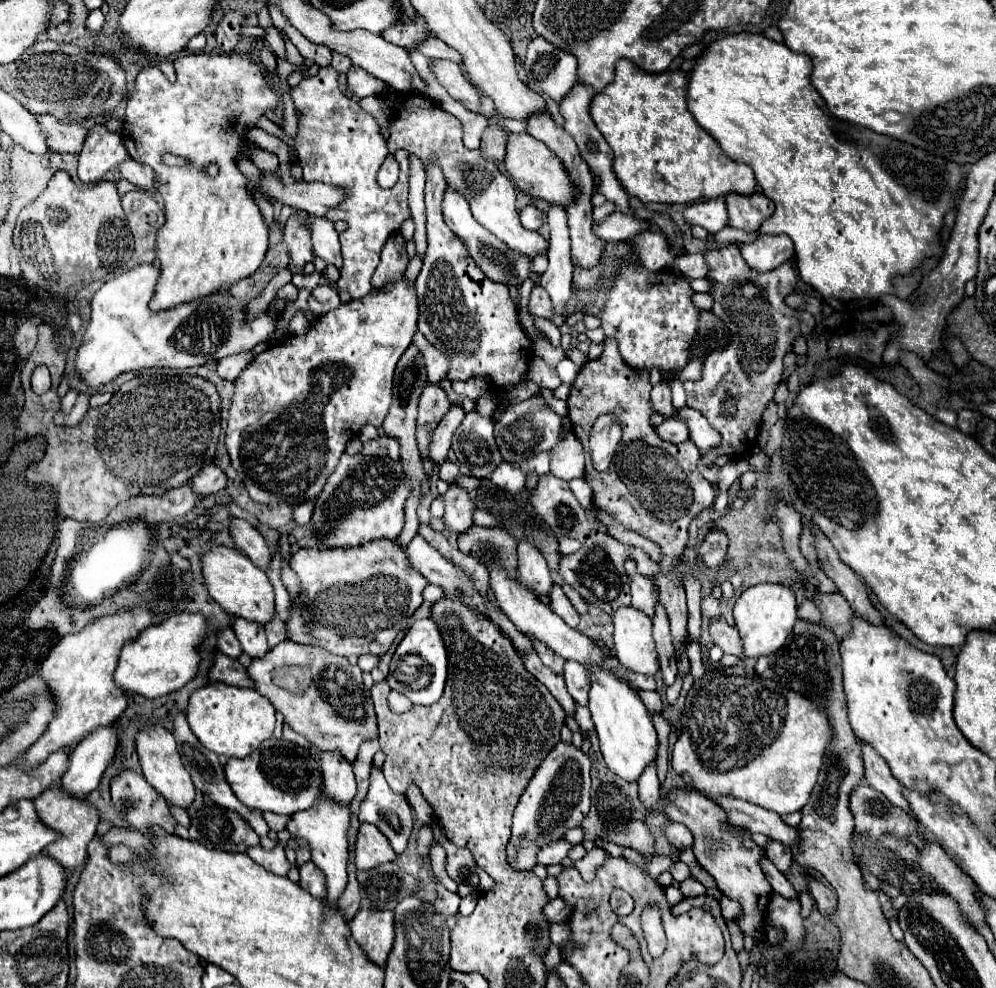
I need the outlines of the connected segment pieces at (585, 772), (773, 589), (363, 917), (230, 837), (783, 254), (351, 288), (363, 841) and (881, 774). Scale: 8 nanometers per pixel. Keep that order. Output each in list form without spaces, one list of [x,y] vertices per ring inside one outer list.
[[[565,743],[555,745],[553,751],[541,761],[513,815],[513,837],[507,843],[507,861],[515,871],[533,869],[539,845],[557,841],[567,829],[581,825],[591,805],[589,767],[589,757],[575,745]]]
[[[763,583],[763,585],[747,587],[733,605],[733,617],[735,617],[735,627],[739,629],[739,635],[741,635],[743,655],[753,657],[753,659],[761,655],[771,655],[785,643],[785,639],[789,637],[797,621],[795,595],[791,587],[777,585],[777,583]]]
[[[359,911],[351,921],[349,929],[353,939],[365,951],[371,963],[385,967],[391,947],[395,943],[395,921],[393,911],[375,913],[375,911]]]
[[[205,801],[203,807],[195,811],[189,825],[189,837],[207,849],[229,853],[259,845],[259,835],[239,813],[219,807],[213,801]]]
[[[761,235],[755,243],[743,243],[739,249],[745,263],[757,273],[773,271],[793,257],[793,243],[787,235]]]
[[[321,67],[315,77],[307,77],[299,87],[291,89],[295,109],[301,111],[295,147],[303,181],[323,181],[345,191],[345,199],[325,213],[327,221],[345,221],[349,229],[339,235],[343,267],[337,291],[347,291],[353,301],[363,299],[371,291],[371,275],[381,261],[381,251],[387,239],[401,229],[401,223],[411,217],[409,211],[409,153],[399,149],[395,159],[399,163],[399,181],[391,189],[381,189],[377,173],[389,155],[385,139],[377,121],[365,113],[355,99],[341,95],[337,87],[337,73],[331,67]]]
[[[361,823],[357,831],[355,841],[355,865],[359,871],[373,869],[377,865],[389,863],[397,857],[397,853],[391,849],[387,837],[375,829],[371,823]]]
[[[859,741],[859,745],[861,745],[863,765],[865,765],[865,781],[871,787],[875,787],[879,793],[883,793],[893,805],[905,809],[911,815],[911,809],[901,793],[901,783],[891,775],[885,761],[881,759],[881,755],[867,741]]]

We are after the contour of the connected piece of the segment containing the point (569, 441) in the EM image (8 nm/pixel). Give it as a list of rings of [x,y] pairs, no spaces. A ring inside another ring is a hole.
[[[573,435],[551,449],[551,475],[565,481],[585,475],[585,453],[577,441],[573,443]]]

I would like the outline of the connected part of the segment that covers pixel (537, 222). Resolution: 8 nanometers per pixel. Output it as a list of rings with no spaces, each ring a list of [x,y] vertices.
[[[525,207],[521,211],[521,225],[529,231],[539,231],[539,227],[543,225],[543,217],[541,217],[541,211],[537,207]]]

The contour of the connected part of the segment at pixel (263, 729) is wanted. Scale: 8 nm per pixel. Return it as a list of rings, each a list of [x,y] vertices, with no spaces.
[[[207,683],[205,687],[193,691],[189,699],[187,721],[203,747],[217,755],[243,759],[273,735],[275,709],[271,701],[255,689],[241,689],[227,683]]]

